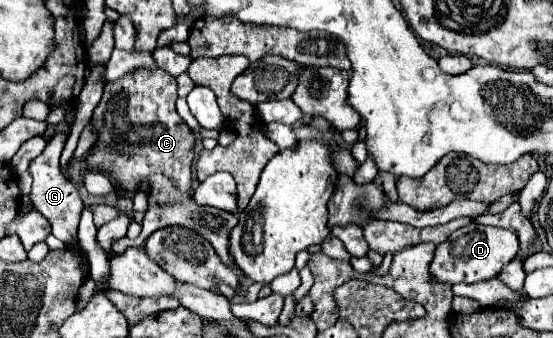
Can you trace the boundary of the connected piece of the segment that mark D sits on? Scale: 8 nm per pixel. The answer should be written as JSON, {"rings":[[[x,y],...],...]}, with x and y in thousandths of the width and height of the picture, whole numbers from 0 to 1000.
{"rings":[[[861,657],[817,686],[817,698],[788,734],[785,769],[781,769],[781,811],[796,834],[872,834],[893,822],[933,751],[937,751],[937,698],[933,686],[897,675],[897,669],[864,669]]]}

